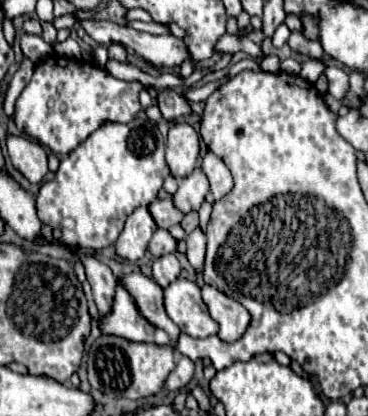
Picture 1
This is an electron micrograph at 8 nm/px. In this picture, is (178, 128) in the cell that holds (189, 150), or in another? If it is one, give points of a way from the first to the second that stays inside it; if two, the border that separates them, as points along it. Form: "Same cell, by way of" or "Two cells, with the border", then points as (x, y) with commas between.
Same cell, by way of (185, 139)

